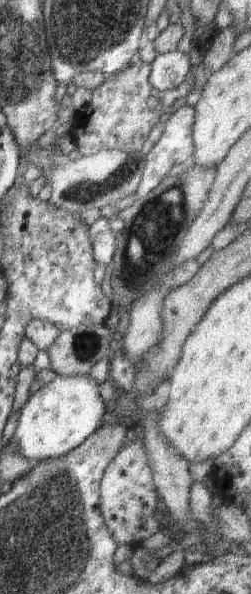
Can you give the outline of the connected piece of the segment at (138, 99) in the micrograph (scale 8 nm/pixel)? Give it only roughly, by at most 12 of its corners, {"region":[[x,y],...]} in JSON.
{"region":[[136,58],[92,89],[70,134],[76,154],[141,152],[191,89],[150,82]]}

